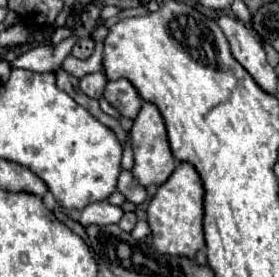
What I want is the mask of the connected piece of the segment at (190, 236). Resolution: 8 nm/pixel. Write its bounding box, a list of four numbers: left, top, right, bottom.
[147,163,205,257]

